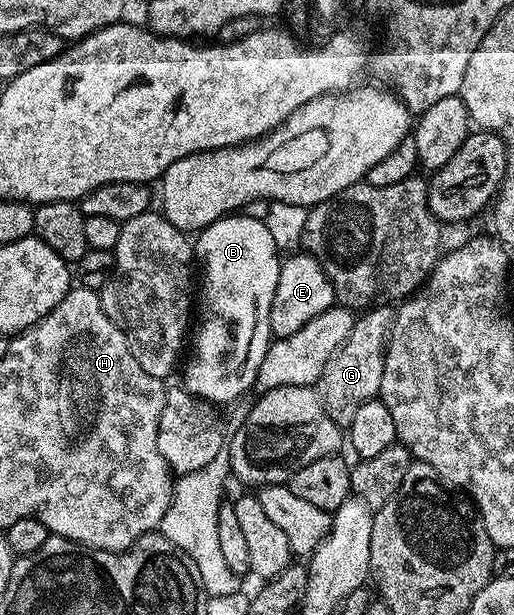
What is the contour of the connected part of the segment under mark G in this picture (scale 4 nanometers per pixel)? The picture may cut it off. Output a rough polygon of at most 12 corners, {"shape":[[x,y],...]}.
{"shape":[[393,316],[358,317],[329,358],[317,391],[325,414],[349,426],[379,396]]}

